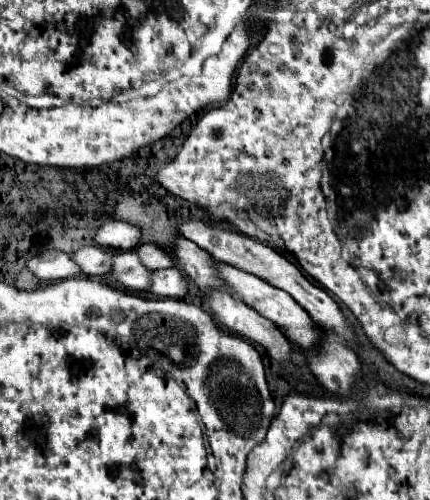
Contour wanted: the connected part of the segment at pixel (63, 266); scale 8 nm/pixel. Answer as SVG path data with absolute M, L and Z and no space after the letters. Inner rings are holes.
M45 250L37 256L33 256L27 262L27 268L41 280L41 282L53 282L63 280L79 274L79 266L69 258L69 254L59 250Z

